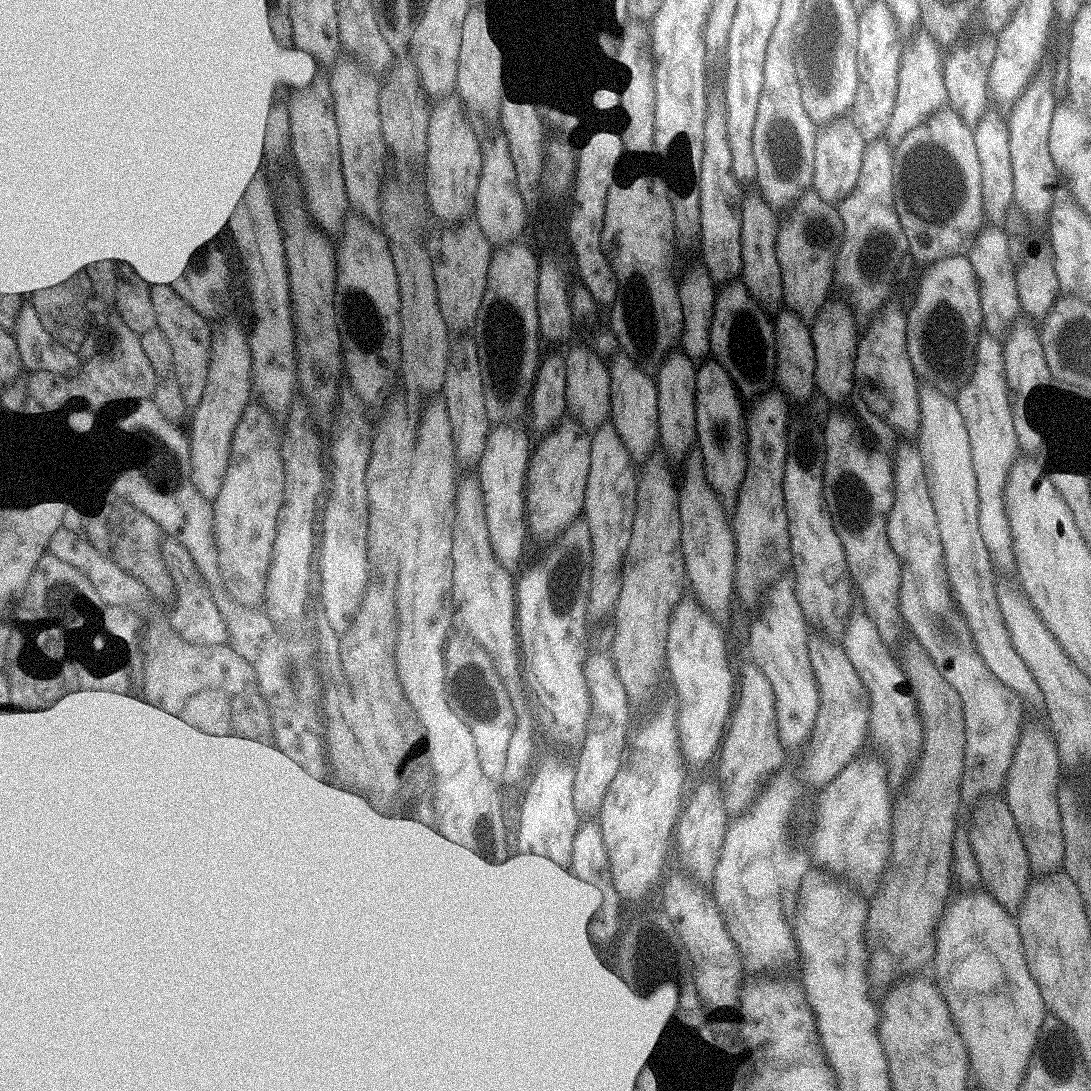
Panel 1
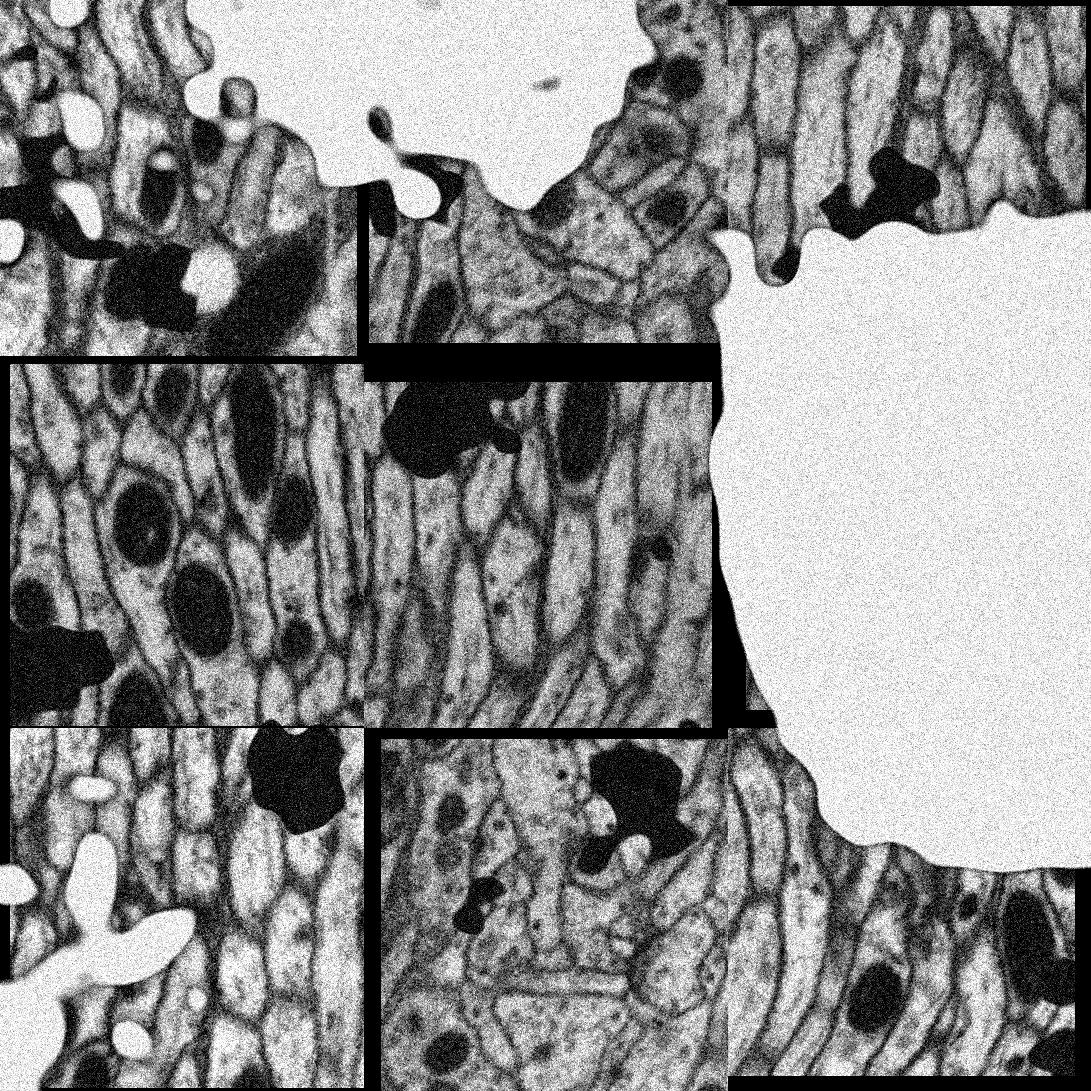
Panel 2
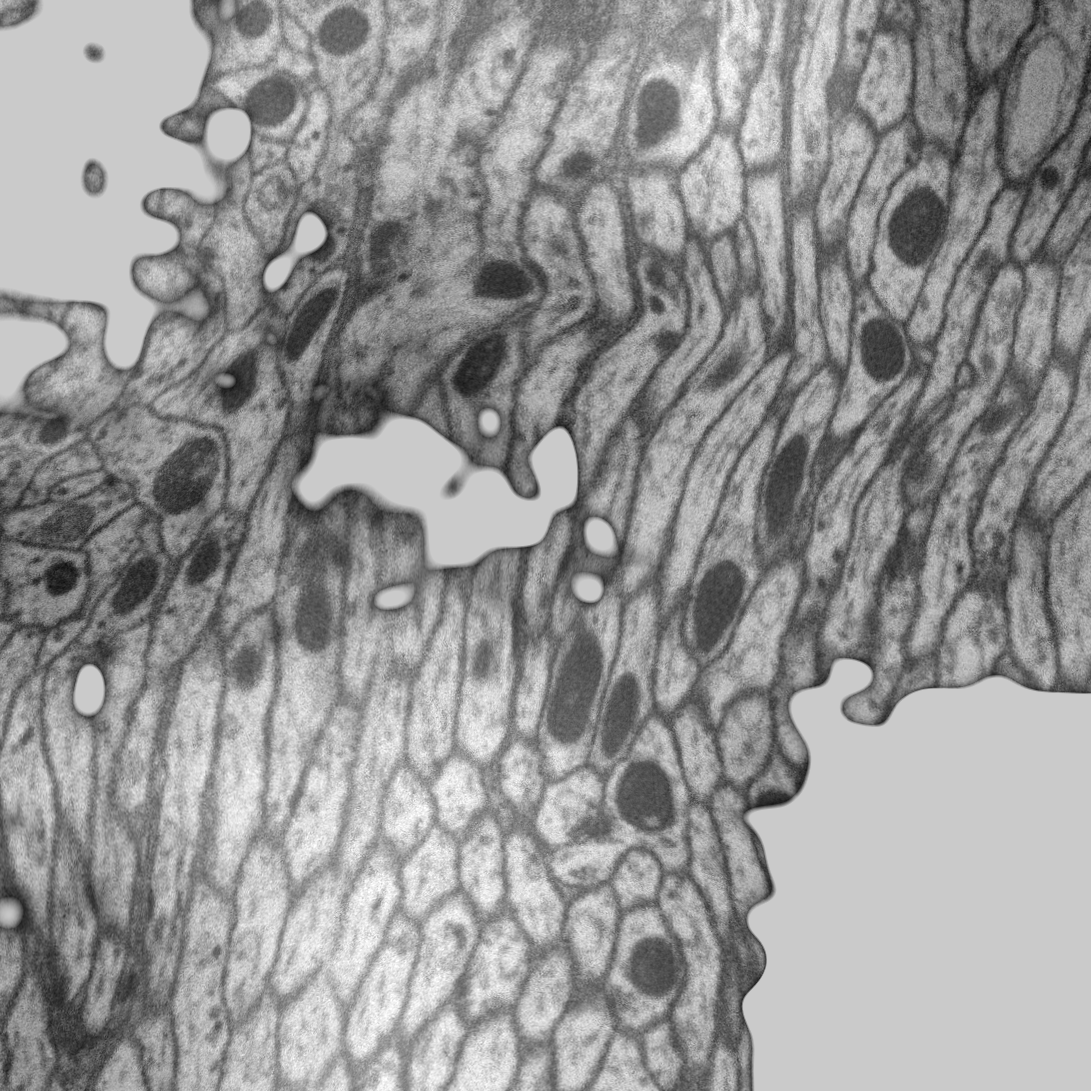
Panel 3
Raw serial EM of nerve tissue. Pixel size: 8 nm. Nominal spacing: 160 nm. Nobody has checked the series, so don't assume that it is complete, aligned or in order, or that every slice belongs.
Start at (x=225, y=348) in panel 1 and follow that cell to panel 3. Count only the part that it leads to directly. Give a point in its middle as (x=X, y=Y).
(x=179, y=471)

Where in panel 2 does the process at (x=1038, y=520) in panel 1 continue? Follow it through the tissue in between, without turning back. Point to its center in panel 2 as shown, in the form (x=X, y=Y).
(x=734, y=1008)

